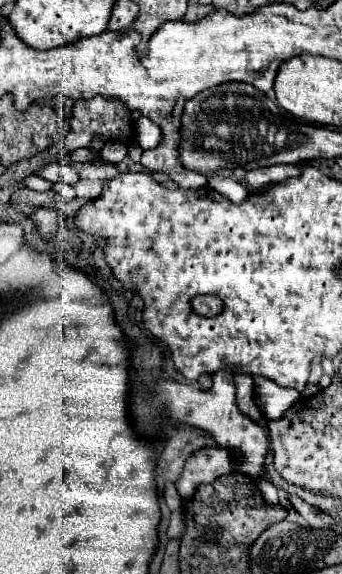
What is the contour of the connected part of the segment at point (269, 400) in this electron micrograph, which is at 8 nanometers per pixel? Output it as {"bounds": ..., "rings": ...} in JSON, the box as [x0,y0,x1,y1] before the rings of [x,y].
{"bounds":[257,377,301,419],"rings":[[[261,377],[261,391],[257,395],[261,397],[261,411],[267,419],[275,419],[283,415],[301,397],[299,391],[279,387],[271,379],[265,379],[265,377]]]}

